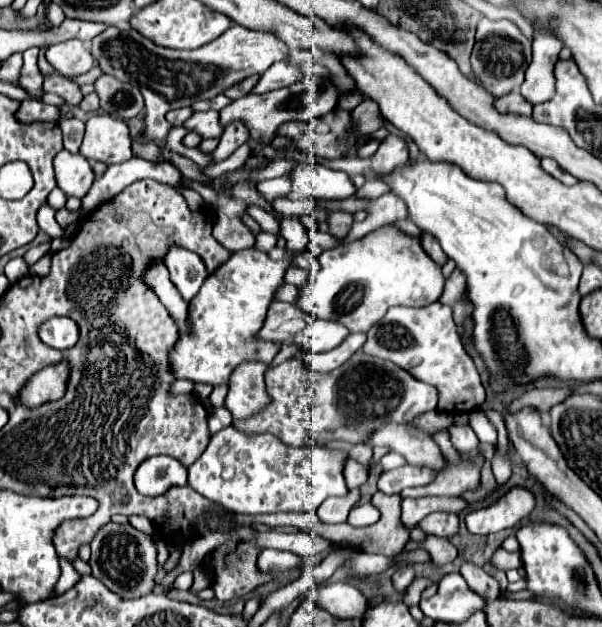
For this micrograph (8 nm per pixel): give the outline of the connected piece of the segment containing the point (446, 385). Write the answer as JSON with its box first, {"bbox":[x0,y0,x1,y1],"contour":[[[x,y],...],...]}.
{"bbox":[361,301,485,415],"contour":[[[439,301],[423,309],[391,307],[389,313],[369,329],[367,341],[361,351],[373,357],[387,359],[409,371],[415,379],[437,387],[437,409],[441,411],[447,411],[451,415],[469,413],[479,409],[485,401],[485,387],[481,385],[473,359],[463,349],[457,325],[453,321],[453,311]]]}

